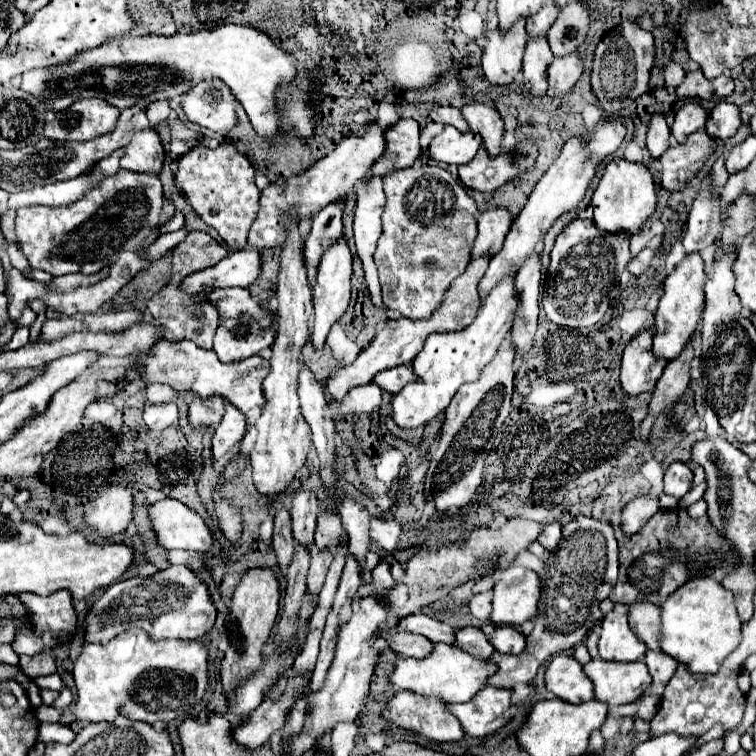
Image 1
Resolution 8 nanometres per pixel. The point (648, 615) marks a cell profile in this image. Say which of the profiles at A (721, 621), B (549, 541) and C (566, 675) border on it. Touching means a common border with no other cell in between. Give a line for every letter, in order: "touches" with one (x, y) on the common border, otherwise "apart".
A: touches (660, 630)
B: apart
C: apart

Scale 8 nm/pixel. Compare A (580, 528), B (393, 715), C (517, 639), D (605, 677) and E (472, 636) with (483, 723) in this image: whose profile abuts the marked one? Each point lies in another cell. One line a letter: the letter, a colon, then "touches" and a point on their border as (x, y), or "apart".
A: touches (498, 687)
B: touches (456, 718)
C: apart
D: apart
E: apart

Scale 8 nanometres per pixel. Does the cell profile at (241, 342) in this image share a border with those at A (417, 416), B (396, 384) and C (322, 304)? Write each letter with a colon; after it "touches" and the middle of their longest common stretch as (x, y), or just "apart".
A: apart
B: apart
C: apart

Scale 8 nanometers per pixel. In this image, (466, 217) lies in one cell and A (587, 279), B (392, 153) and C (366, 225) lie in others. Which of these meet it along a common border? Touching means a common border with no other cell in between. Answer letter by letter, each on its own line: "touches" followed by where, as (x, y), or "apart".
A: apart
B: touches (395, 170)
C: touches (377, 242)

